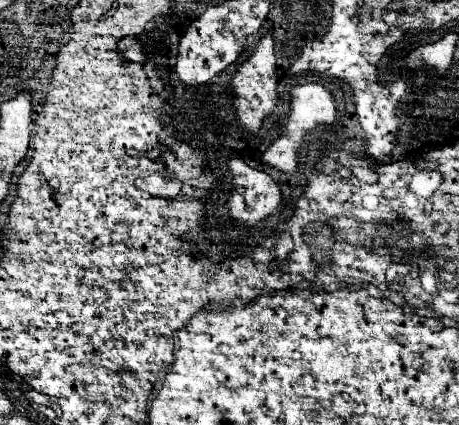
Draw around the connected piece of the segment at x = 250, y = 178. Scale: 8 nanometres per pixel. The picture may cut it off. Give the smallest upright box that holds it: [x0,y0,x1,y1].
[228,158,282,226]

